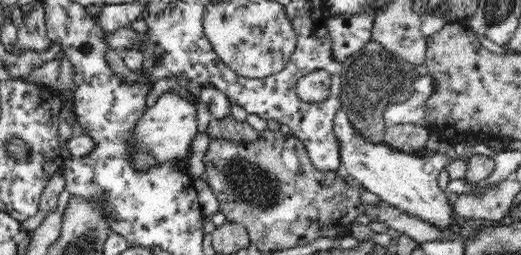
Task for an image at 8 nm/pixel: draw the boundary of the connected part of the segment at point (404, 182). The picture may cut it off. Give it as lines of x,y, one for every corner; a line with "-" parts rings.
339,110
335,116
333,133
338,143
340,164
345,168
347,176
359,186
379,196
385,205
409,212
411,216
433,227
445,229
457,225
459,217
454,213
453,206
449,205
447,194
437,183
445,165
455,159
454,146
444,143
435,156
426,158
399,151
384,143
371,143
353,129
353,124
343,110

